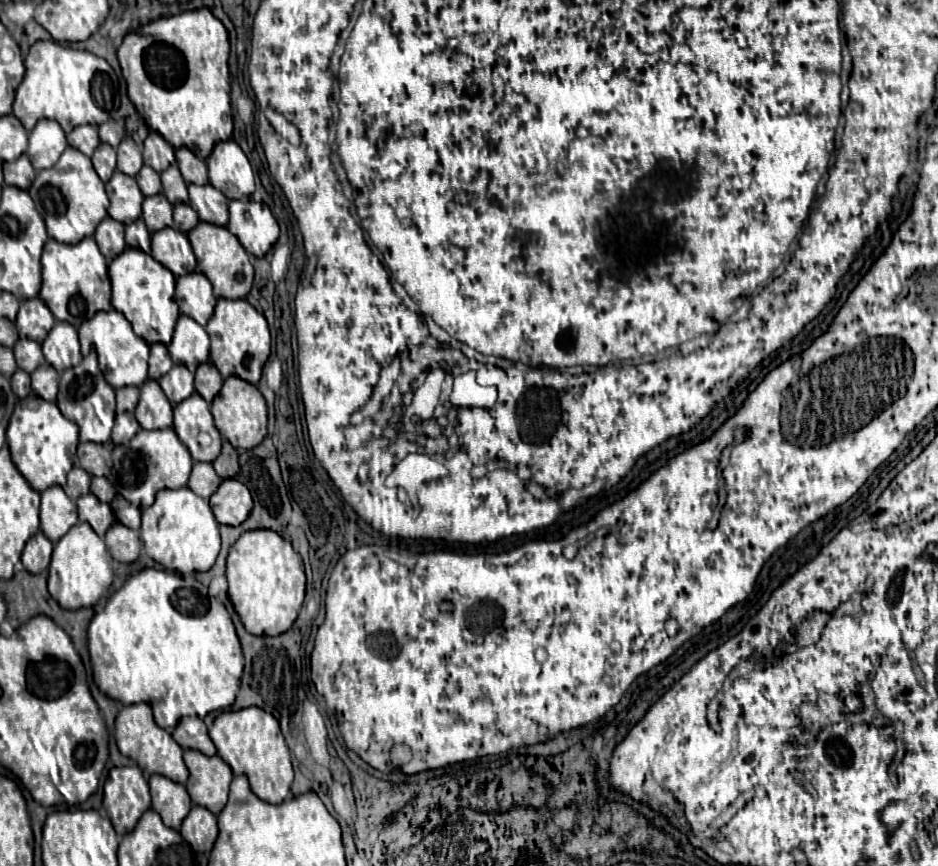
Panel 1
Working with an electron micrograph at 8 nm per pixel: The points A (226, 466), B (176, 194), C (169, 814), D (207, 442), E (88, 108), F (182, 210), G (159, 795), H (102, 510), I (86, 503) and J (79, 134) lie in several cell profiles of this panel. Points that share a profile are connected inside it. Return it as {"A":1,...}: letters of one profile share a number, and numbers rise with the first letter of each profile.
{"A":1,"B":2,"C":3,"D":4,"E":5,"F":6,"G":3,"H":7,"I":7,"J":8}

